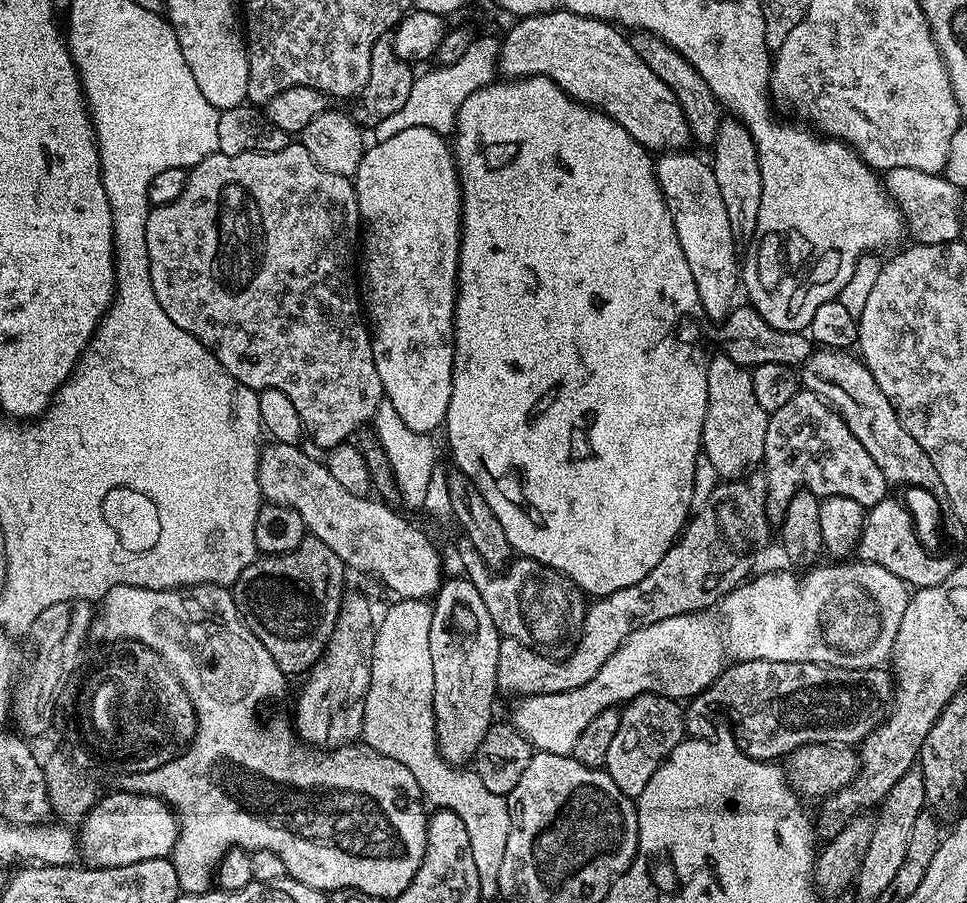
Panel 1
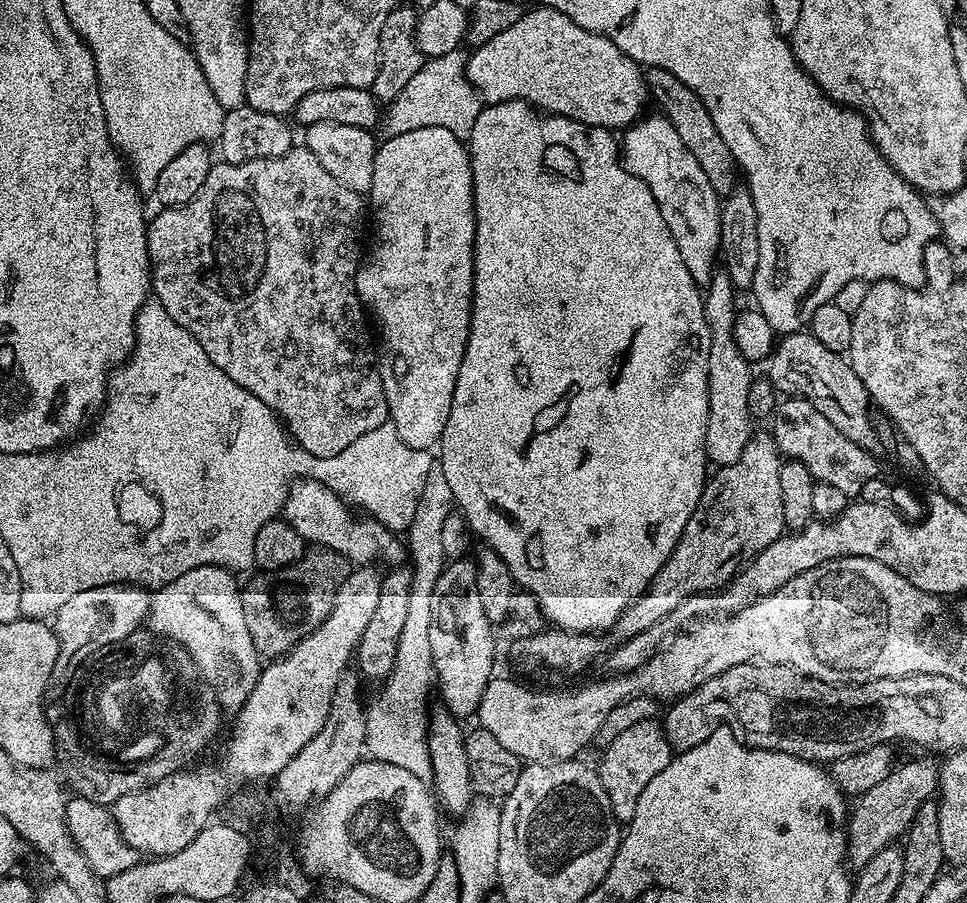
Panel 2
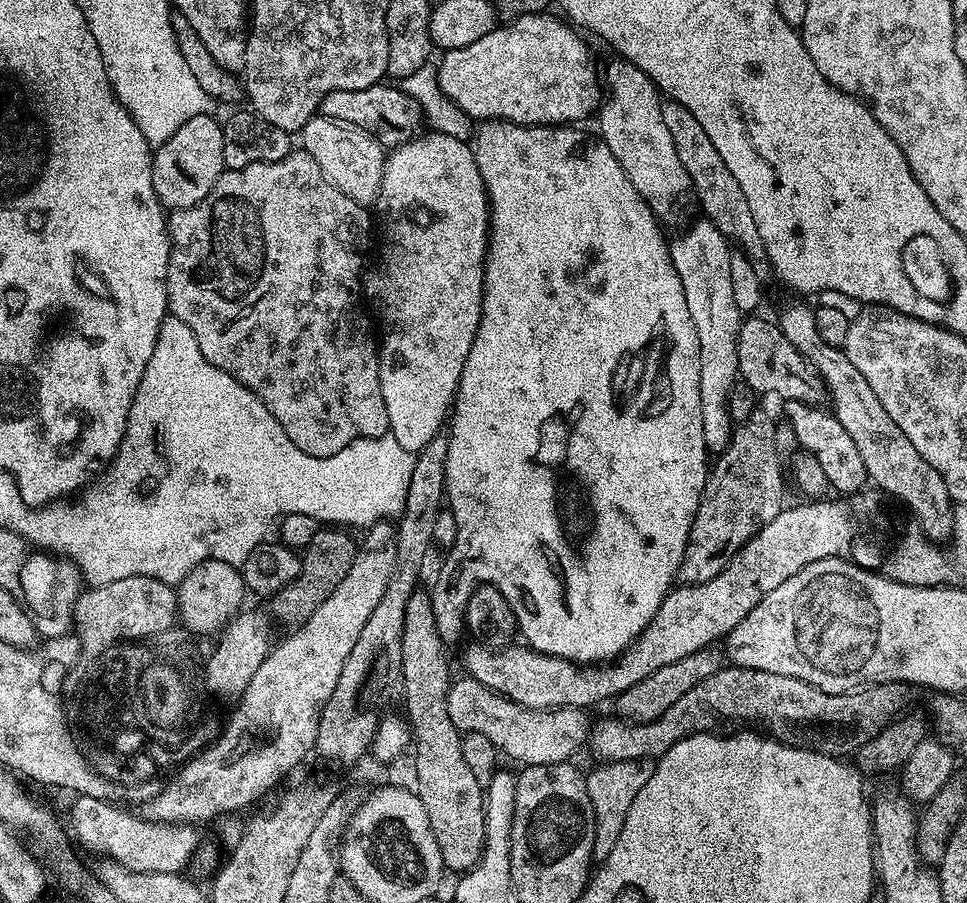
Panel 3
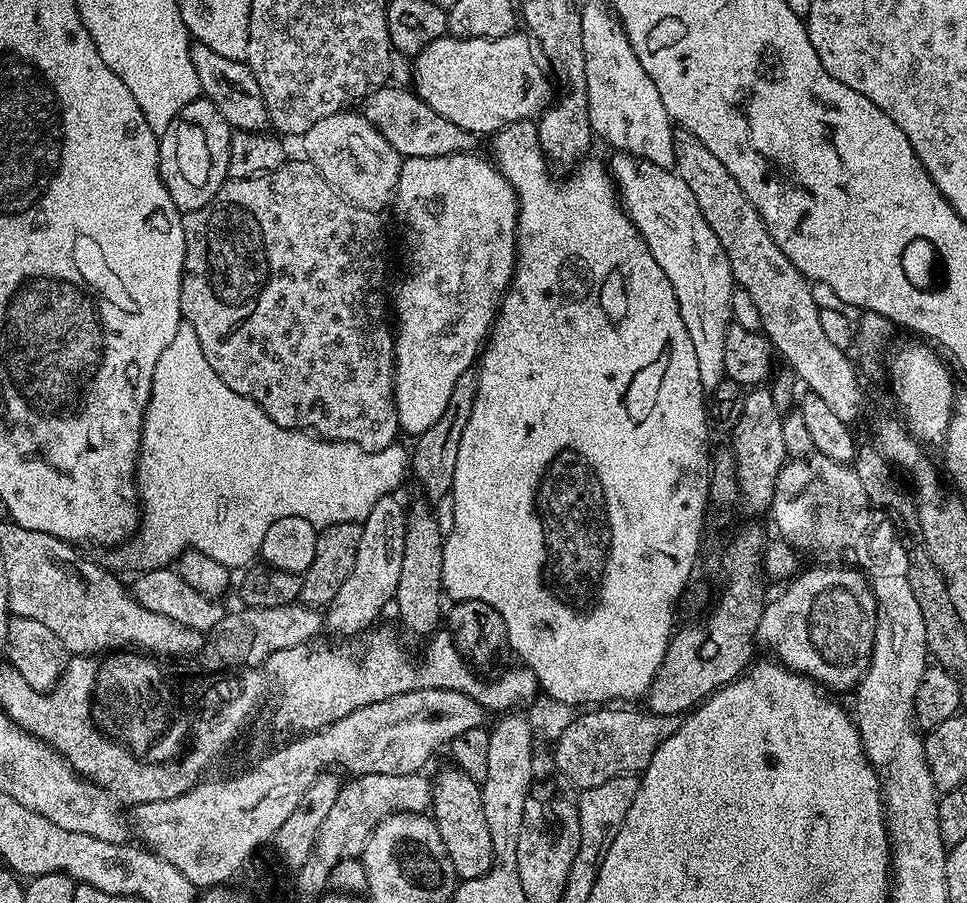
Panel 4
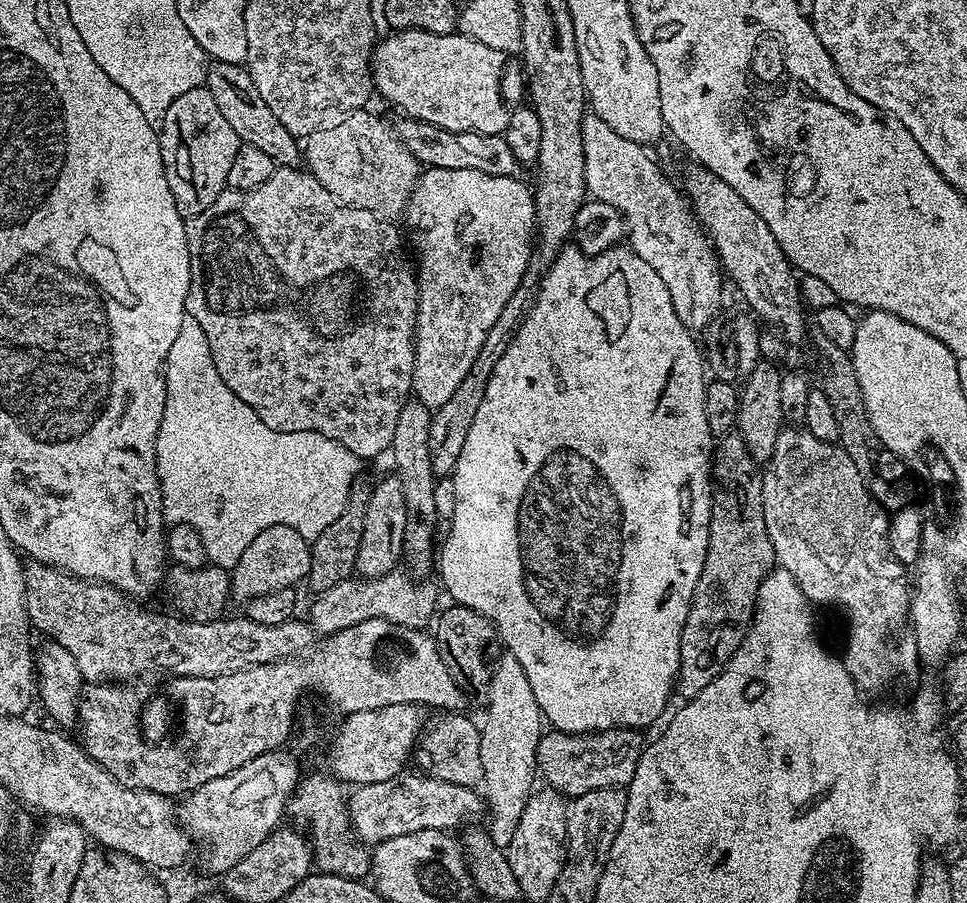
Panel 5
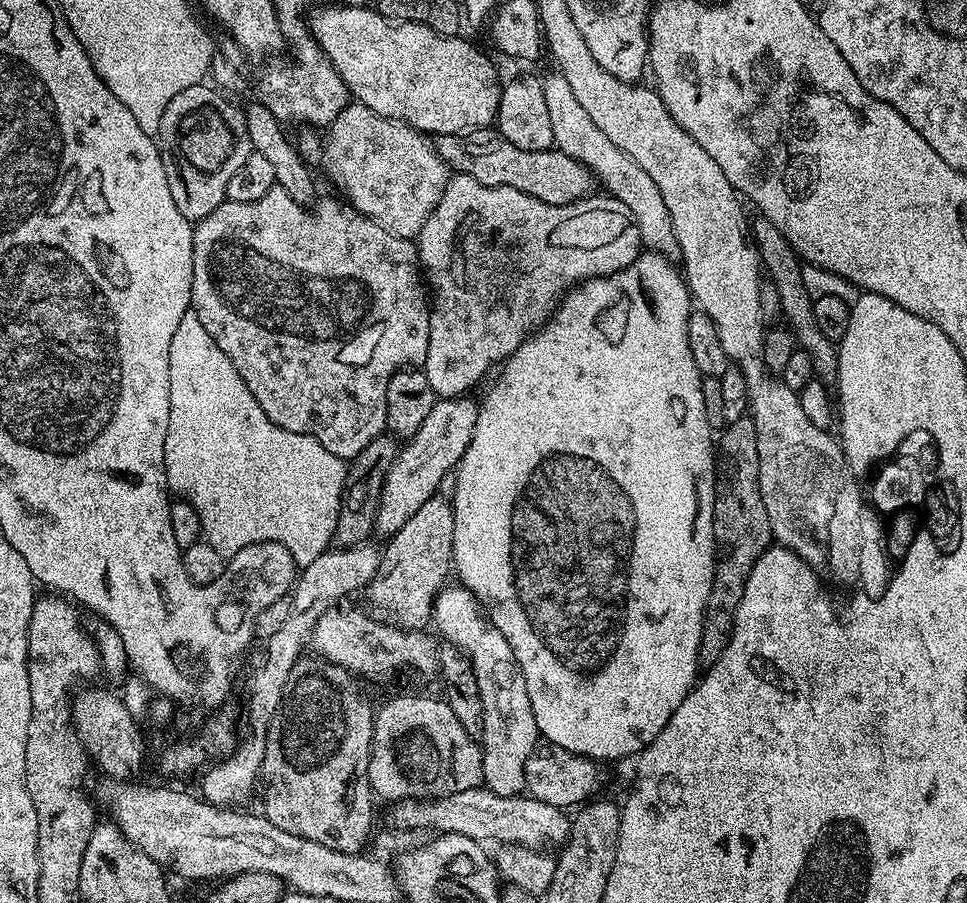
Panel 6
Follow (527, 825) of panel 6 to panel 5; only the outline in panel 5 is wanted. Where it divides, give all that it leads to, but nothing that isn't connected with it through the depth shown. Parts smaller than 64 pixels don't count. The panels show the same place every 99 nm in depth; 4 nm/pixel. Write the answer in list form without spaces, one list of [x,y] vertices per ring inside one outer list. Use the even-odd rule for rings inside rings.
[[[401,774],[394,780],[362,784],[356,793],[348,796],[348,813],[352,819],[352,830],[357,838],[375,846],[402,834],[414,834],[418,830],[463,829],[472,826],[486,812],[486,804],[476,788],[458,786],[454,782],[442,782],[432,776]]]

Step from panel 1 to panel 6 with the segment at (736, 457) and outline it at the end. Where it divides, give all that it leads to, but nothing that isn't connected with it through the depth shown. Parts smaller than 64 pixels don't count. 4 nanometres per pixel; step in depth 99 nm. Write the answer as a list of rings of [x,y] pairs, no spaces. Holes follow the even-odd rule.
[[[552,70],[549,76],[543,77],[544,93],[546,94],[546,114],[550,118],[550,130],[552,131],[552,143],[555,151],[574,158],[580,164],[588,167],[589,172],[598,181],[607,195],[615,200],[621,200],[630,210],[634,222],[640,231],[640,242],[645,249],[657,248],[657,253],[668,254],[676,248],[675,234],[672,233],[670,222],[670,210],[666,210],[666,202],[662,202],[662,194],[658,194],[658,186],[654,186],[650,174],[634,162],[628,154],[618,150],[598,126],[590,119],[590,114],[578,106],[578,98],[570,94],[570,86],[566,78],[562,78],[559,71]]]

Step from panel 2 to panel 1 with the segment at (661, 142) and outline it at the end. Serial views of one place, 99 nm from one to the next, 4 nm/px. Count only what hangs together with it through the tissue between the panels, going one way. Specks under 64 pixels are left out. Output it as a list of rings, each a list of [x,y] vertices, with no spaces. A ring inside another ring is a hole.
[[[668,150],[661,156],[664,157],[655,161],[658,186],[662,190],[666,206],[672,215],[678,242],[682,242],[682,254],[686,254],[690,274],[694,274],[694,286],[698,286],[698,298],[702,298],[702,310],[709,321],[712,319],[723,322],[734,307],[732,299],[736,296],[736,288],[738,292],[742,268],[738,263],[738,252],[736,256],[738,241],[731,233],[729,215],[726,214],[725,203],[722,202],[714,170],[707,159],[699,160],[692,150]]]

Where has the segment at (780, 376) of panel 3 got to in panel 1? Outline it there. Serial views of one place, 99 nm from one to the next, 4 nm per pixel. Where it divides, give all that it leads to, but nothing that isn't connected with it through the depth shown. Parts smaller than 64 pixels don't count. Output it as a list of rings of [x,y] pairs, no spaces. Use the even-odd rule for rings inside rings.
[[[830,348],[813,351],[798,372],[803,387],[820,397],[844,419],[846,426],[850,426],[850,434],[854,434],[854,438],[866,446],[866,454],[878,462],[878,470],[882,470],[889,485],[925,488],[934,494],[934,498],[947,501],[946,486],[942,486],[942,478],[938,478],[934,462],[930,462],[926,450],[910,438],[906,426],[902,426],[894,406],[886,394],[882,394],[878,382],[874,382],[874,376],[864,365],[863,359],[852,355],[848,350]]]

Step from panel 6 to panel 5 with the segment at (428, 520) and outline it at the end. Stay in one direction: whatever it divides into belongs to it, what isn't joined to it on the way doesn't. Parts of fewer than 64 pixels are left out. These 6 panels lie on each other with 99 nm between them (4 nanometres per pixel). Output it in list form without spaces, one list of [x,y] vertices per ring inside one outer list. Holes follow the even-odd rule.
[[[397,570],[387,572],[384,576],[349,578],[330,586],[330,590],[321,592],[315,597],[316,601],[312,604],[312,620],[310,619],[311,627],[317,633],[320,631],[321,637],[324,638],[334,636],[350,626],[358,626],[358,622],[366,622],[370,618],[382,618],[407,628],[427,629],[438,612],[437,585],[424,580],[428,578],[412,576],[407,576],[403,570]]]

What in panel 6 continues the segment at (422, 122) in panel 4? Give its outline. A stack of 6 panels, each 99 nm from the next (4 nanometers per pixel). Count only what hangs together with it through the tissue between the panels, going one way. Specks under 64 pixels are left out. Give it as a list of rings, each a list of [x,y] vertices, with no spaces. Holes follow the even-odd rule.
[[[480,128],[465,136],[437,136],[436,152],[453,173],[469,176],[486,186],[510,186],[547,204],[573,204],[593,191],[594,177],[588,167],[555,150],[518,150],[498,130]]]

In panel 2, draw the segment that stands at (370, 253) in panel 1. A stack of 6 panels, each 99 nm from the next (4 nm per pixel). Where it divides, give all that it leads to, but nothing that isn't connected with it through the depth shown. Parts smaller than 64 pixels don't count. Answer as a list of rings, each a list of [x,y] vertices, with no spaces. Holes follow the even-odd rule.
[[[425,126],[409,130],[397,137],[385,139],[377,147],[374,158],[374,178],[366,193],[370,205],[370,224],[376,227],[372,236],[372,249],[367,249],[366,259],[356,270],[356,292],[367,315],[380,327],[378,332],[378,367],[382,378],[382,390],[388,403],[388,418],[398,430],[398,438],[414,450],[432,450],[439,445],[442,430],[446,430],[446,418],[450,418],[450,406],[454,402],[454,386],[458,378],[458,366],[462,366],[462,354],[470,334],[472,317],[472,291],[474,290],[474,234],[476,233],[476,211],[474,210],[474,182],[472,163],[468,157],[465,141],[458,139],[441,126]]]

